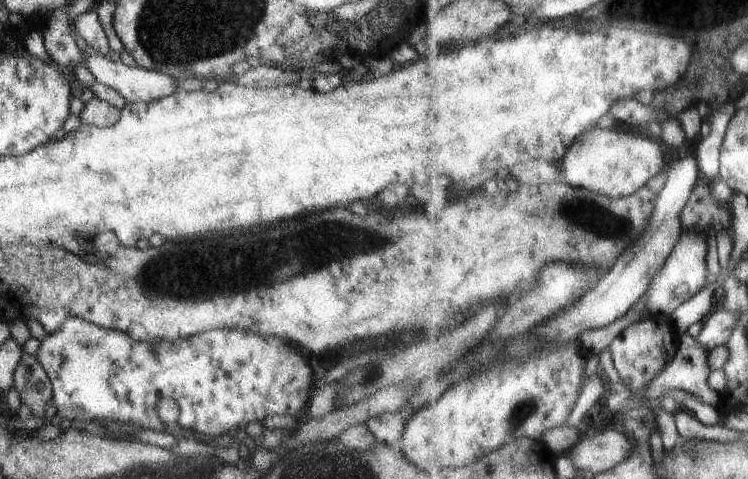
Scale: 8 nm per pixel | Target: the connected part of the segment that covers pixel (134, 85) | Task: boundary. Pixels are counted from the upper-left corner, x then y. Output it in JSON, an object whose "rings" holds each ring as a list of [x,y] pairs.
{"rings":[[[91,54],[86,60],[86,66],[98,83],[116,90],[126,102],[160,101],[178,91],[176,85],[179,80],[138,66],[128,67],[123,62],[114,62],[106,55]]]}

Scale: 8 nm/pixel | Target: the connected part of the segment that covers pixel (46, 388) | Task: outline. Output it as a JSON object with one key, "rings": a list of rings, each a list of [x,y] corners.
{"rings":[[[23,353],[14,373],[14,388],[21,404],[32,410],[36,422],[42,422],[46,416],[46,404],[53,398],[53,387],[47,372],[34,355]]]}

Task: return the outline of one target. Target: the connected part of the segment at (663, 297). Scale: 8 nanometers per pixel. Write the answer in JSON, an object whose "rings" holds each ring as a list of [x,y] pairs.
{"rings":[[[684,231],[679,245],[660,270],[658,276],[654,278],[648,305],[649,309],[652,310],[652,314],[672,315],[684,302],[694,298],[698,292],[702,292],[702,288],[708,284],[708,276],[710,276],[708,256],[710,256],[710,246],[708,246],[706,232]]]}

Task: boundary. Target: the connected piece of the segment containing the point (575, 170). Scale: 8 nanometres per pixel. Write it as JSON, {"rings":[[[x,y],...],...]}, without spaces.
{"rings":[[[592,128],[579,138],[562,160],[566,182],[576,188],[586,188],[609,197],[632,196],[644,189],[658,175],[665,172],[664,152],[658,140],[636,136],[630,132]]]}

